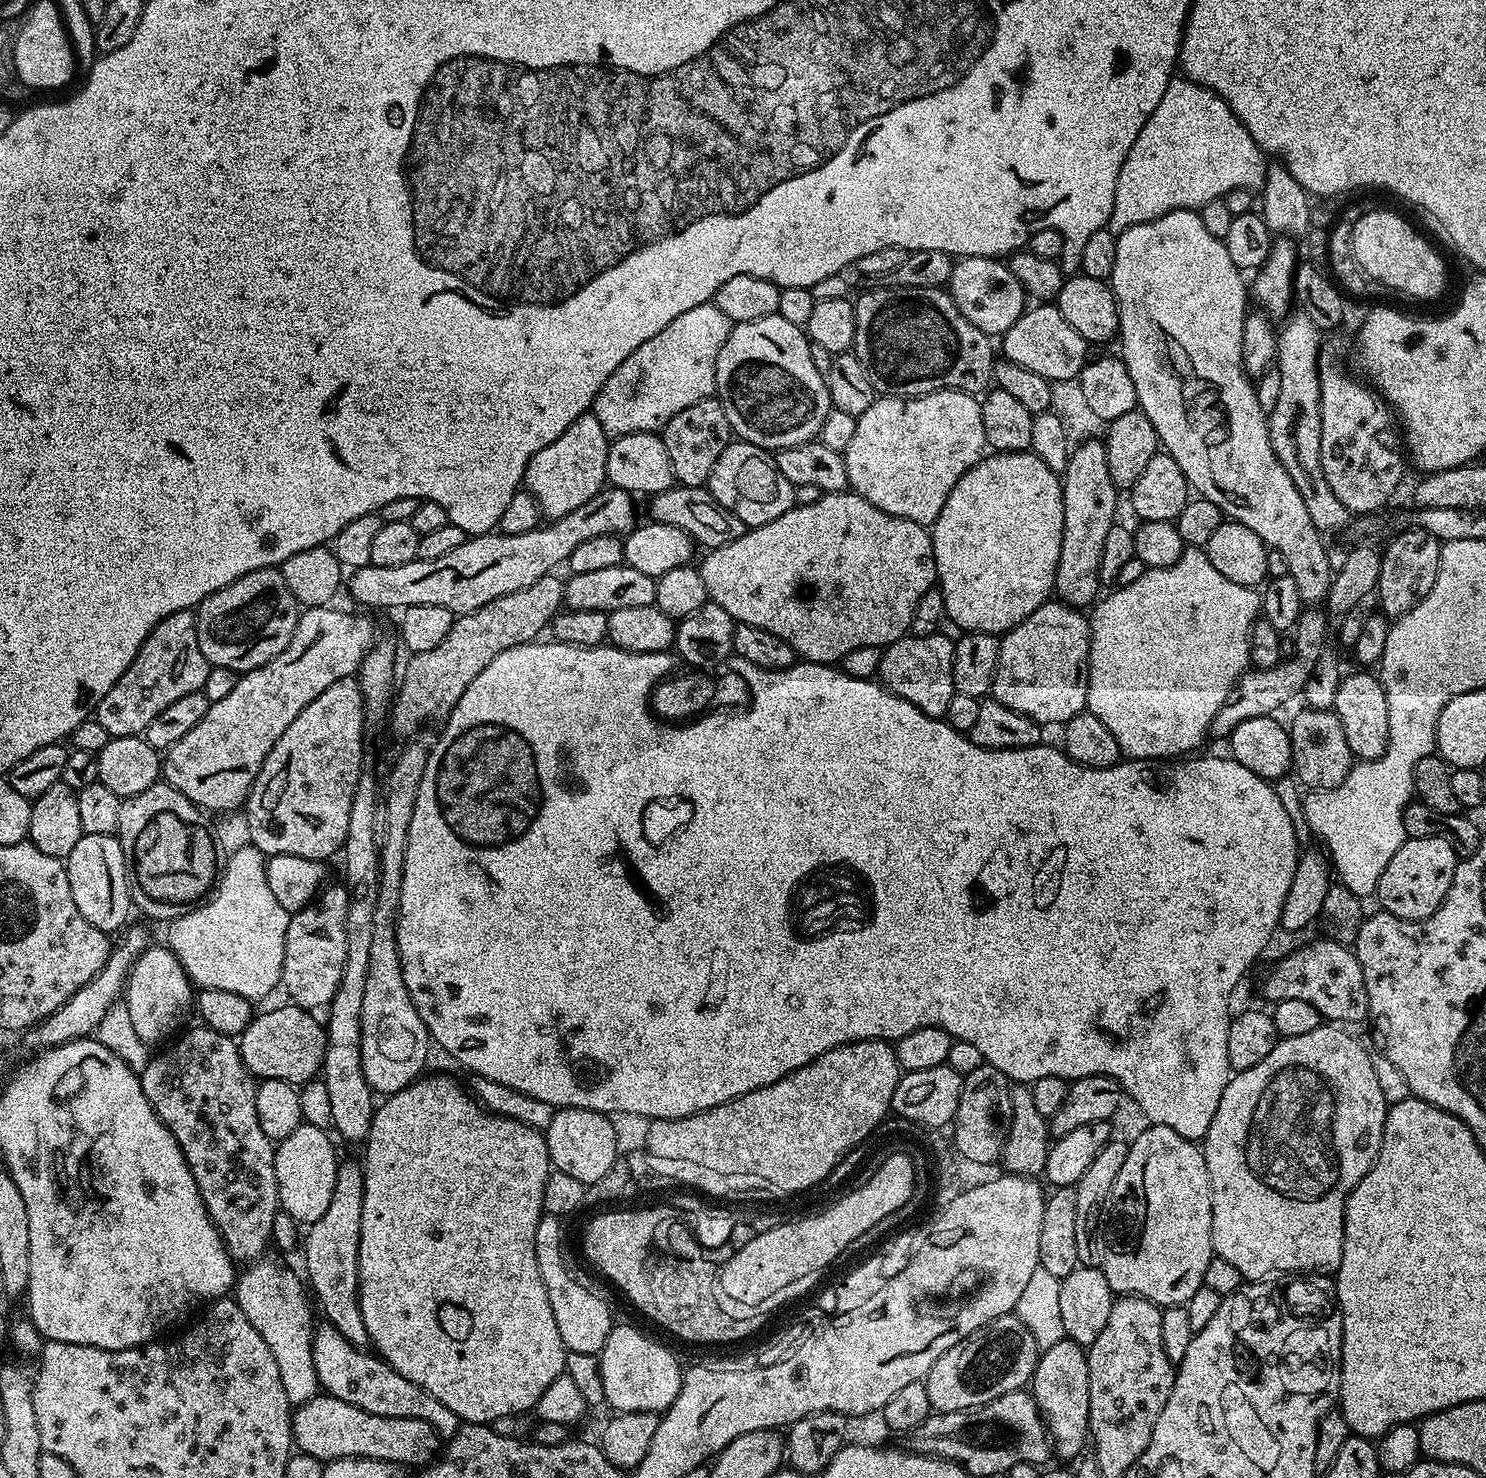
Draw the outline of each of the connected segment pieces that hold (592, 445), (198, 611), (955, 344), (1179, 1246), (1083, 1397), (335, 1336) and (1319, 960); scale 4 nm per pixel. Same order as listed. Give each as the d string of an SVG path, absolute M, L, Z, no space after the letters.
M589 410L583 412L554 442L550 442L530 462L524 471L523 487L536 500L536 505L549 521L561 520L570 510L578 510L578 506L590 502L604 491L608 475L606 474L606 458L610 437L602 430L602 422L598 422L596 413Z
M279 567L259 568L210 594L198 605L195 609L198 646L202 646L202 654L213 668L225 668L237 674L261 668L266 666L266 662L278 658L286 646L290 646L301 611L301 605L297 604L294 594L290 594L290 586L286 586L286 578Z
M887 287L864 292L854 300L854 351L862 366L866 366L866 374L870 374L877 393L924 396L944 388L983 393L993 383L993 341L989 336L965 318L944 288Z
M1157 1124L1145 1127L1145 1132L1140 1132L1136 1137L1131 1137L1128 1145L1128 1153L1126 1154L1126 1163L1122 1165L1122 1171L1118 1174L1118 1182L1114 1182L1114 1190L1112 1196L1108 1200L1108 1211L1104 1214L1104 1238L1106 1240L1106 1255L1102 1258L1102 1268L1106 1274L1106 1282L1110 1282L1110 1290L1116 1296L1141 1296L1150 1302L1161 1306L1183 1306L1187 1304L1190 1298L1194 1298L1194 1290L1204 1287L1204 1275L1206 1274L1206 1266L1210 1266L1212 1257L1212 1187L1210 1186L1210 1174L1206 1170L1206 1158L1199 1143L1182 1138L1182 1134L1178 1134L1175 1130L1170 1130L1170 1126L1158 1126Z
M1067 1338L1043 1349L1030 1381L1030 1391L1044 1418L1044 1425L1048 1427L1051 1451L1055 1455L1057 1452L1064 1460L1075 1461L1090 1440L1090 1374L1087 1351Z
M324 1322L321 1325L312 1333L312 1353L318 1382L327 1395L342 1398L342 1402L350 1402L350 1406L358 1406L358 1410L366 1410L366 1414L378 1414L382 1418L422 1418L434 1426L441 1438L450 1438L462 1427L454 1410L442 1406L434 1394L422 1390L422 1386L410 1382L410 1378L402 1378L402 1374L381 1360L379 1355L346 1342L332 1324Z
M1334 938L1316 940L1313 944L1304 944L1293 950L1289 956L1284 956L1268 972L1264 980L1264 996L1271 1002L1298 998L1298 1002L1310 1002L1314 1010L1318 1010L1321 1017L1328 1022L1339 1022L1344 1026L1356 1024L1359 1020L1367 1021L1368 995L1366 994L1366 978L1362 978L1362 966L1358 962L1355 951L1347 944L1340 944Z

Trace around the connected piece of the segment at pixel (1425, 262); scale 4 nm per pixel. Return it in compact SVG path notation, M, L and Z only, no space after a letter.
M1364 212L1357 220L1351 221L1352 225L1352 245L1354 246L1354 258L1358 258L1358 266L1368 279L1377 285L1385 284L1388 288L1393 288L1396 292L1409 292L1416 300L1432 300L1440 292L1440 283L1444 280L1444 272L1440 269L1440 256L1432 252L1428 244L1396 212Z

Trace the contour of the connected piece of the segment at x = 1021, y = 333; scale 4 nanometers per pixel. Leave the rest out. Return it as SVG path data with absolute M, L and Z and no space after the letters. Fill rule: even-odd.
M1040 302L1035 306L1029 307L1006 330L1002 337L1004 343L1003 359L1014 362L1018 366L1026 366L1026 370L1034 370L1034 374L1042 374L1049 382L1056 380L1075 381L1084 365L1090 359L1090 345L1088 341L1062 318L1060 309L1052 302ZM1036 307L1036 308L1032 308Z

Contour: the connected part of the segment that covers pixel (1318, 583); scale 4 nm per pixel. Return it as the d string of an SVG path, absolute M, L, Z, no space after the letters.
M1183 208L1162 214L1150 222L1130 226L1125 232L1117 235L1116 245L1118 246L1118 254L1114 254L1114 270L1112 271L1110 287L1116 296L1116 304L1120 307L1120 330L1118 333L1120 349L1118 349L1118 355L1130 374L1130 382L1136 391L1139 411L1144 412L1146 418L1150 418L1156 431L1156 439L1162 445L1163 451L1172 456L1174 462L1178 462L1178 466L1182 466L1182 474L1195 491L1196 488L1200 491L1197 493L1203 499L1214 502L1214 506L1221 508L1227 519L1236 520L1242 526L1250 526L1250 530L1254 530L1254 534L1258 534L1258 538L1262 538L1269 548L1282 550L1282 555L1286 558L1288 575L1292 576L1298 585L1298 594L1304 599L1305 605L1316 606L1327 601L1334 575L1327 562L1328 549L1325 542L1320 541L1323 540L1322 533L1310 520L1310 513L1306 510L1306 502L1302 502L1302 494L1299 493L1298 487L1291 480L1286 466L1279 461L1271 448L1268 416L1262 410L1262 406L1258 406L1258 394L1253 377L1244 371L1242 326L1244 325L1244 317L1250 308L1250 294L1246 289L1245 277L1240 269L1234 266L1234 262L1230 262L1230 254L1226 254L1223 239L1210 234L1210 230L1206 230L1206 226L1202 226L1199 211Z

